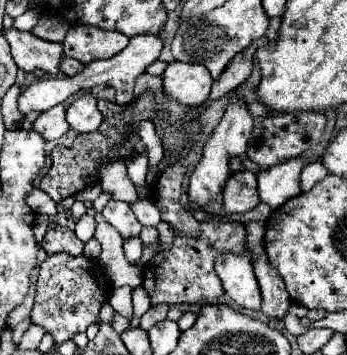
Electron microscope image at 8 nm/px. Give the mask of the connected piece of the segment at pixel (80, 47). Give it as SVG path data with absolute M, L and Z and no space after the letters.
M71 26L65 36L65 56L75 58L83 64L91 64L93 60L111 58L127 46L129 38L121 32L107 32L95 26Z

